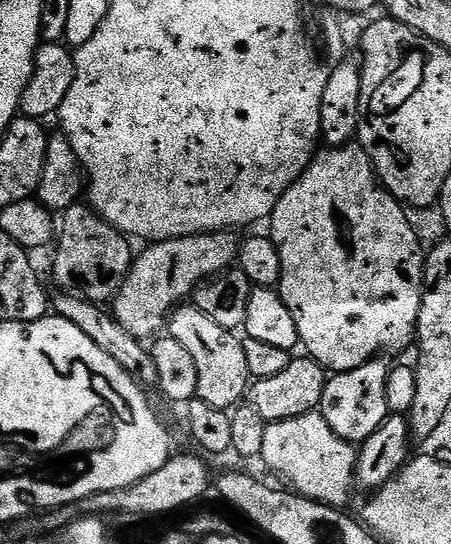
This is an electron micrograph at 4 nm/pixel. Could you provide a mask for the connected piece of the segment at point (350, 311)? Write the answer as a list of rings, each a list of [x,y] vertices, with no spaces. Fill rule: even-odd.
[[[354,143],[343,144],[339,147],[328,147],[317,152],[307,167],[304,174],[292,184],[278,199],[276,210],[270,218],[272,230],[270,236],[280,252],[282,271],[280,272],[280,283],[278,292],[280,298],[290,307],[290,315],[294,315],[294,323],[298,327],[300,345],[305,349],[307,356],[312,357],[326,371],[337,373],[352,373],[360,369],[371,357],[379,353],[400,353],[408,344],[413,344],[416,336],[416,320],[420,314],[420,294],[424,288],[424,258],[425,250],[420,250],[420,237],[416,234],[414,226],[408,222],[405,206],[397,201],[383,185],[380,184],[372,167],[372,158],[367,148],[354,145]]]

